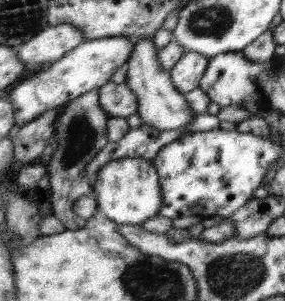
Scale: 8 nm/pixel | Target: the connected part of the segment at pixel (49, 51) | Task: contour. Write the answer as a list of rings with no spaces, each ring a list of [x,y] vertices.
[[[63,23],[49,25],[38,35],[22,45],[16,46],[19,52],[18,59],[27,65],[27,71],[38,69],[36,65],[55,63],[64,58],[70,51],[84,43],[84,34],[78,26]]]

